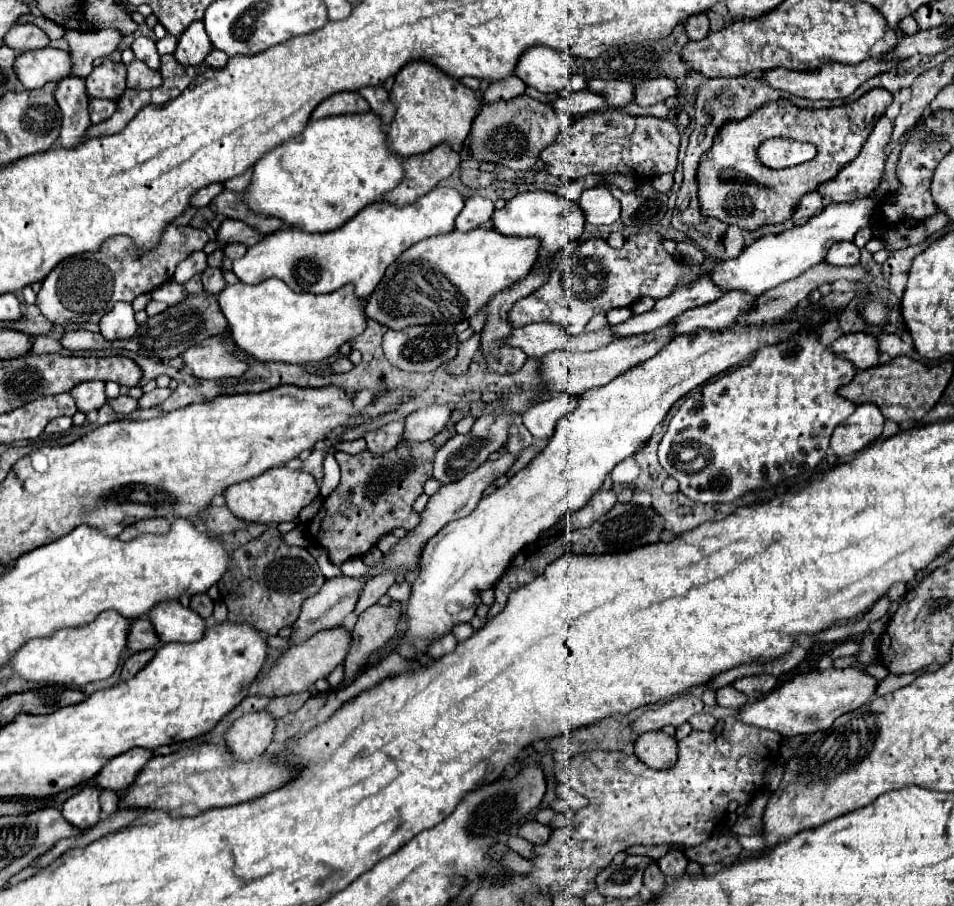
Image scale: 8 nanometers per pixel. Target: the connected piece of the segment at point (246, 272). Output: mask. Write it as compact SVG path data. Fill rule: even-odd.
M434 187L430 193L404 207L376 201L364 207L346 225L328 233L306 233L288 225L250 247L242 259L236 259L232 271L236 271L236 277L248 285L276 277L290 289L308 293L332 293L346 283L354 283L356 295L368 297L384 277L386 267L400 257L402 251L432 235L450 233L462 207L464 199L456 189Z

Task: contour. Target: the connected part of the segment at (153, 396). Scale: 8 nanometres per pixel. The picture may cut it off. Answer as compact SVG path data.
M154 389L152 393L146 393L138 399L138 409L148 409L148 407L156 407L160 405L164 399L170 397L170 389Z

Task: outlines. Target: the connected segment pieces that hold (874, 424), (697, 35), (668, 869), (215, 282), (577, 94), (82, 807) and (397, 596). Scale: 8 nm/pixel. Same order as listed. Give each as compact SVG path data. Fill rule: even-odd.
M860 403L856 411L834 429L830 447L838 457L854 455L876 441L882 435L882 427L884 415L880 415L880 409L872 403Z
M698 13L698 15L692 15L688 21L686 21L686 35L690 41L698 41L698 39L704 39L710 31L710 21L704 13Z
M668 851L662 859L658 859L658 867L666 875L668 881L674 881L680 875L684 875L686 865L688 865L688 859L682 851Z
M210 267L202 273L202 283L204 283L204 291L208 291L210 295L218 295L226 287L222 271L220 269L210 269Z
M582 89L582 91L574 91L570 95L570 99L562 99L564 105L560 111L564 113L572 113L572 115L586 115L592 111L604 111L606 99L598 93L592 93L590 89Z
M84 787L66 803L62 805L62 815L66 821L80 829L90 829L100 821L100 803L98 803L100 791L96 787Z
M402 581L402 583L394 583L390 589L388 589L388 595L394 599L394 601L408 601L410 599L410 591L412 591L412 585L408 581Z

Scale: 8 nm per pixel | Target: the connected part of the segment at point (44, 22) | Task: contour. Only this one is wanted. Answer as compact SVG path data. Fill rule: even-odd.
M28 13L28 15L24 15L22 19L20 19L22 23L26 23L26 21L30 21L30 23L36 23L50 39L60 39L62 35L64 35L64 27L60 27L60 25L54 25L50 19L42 19L42 17L34 17L32 13Z

